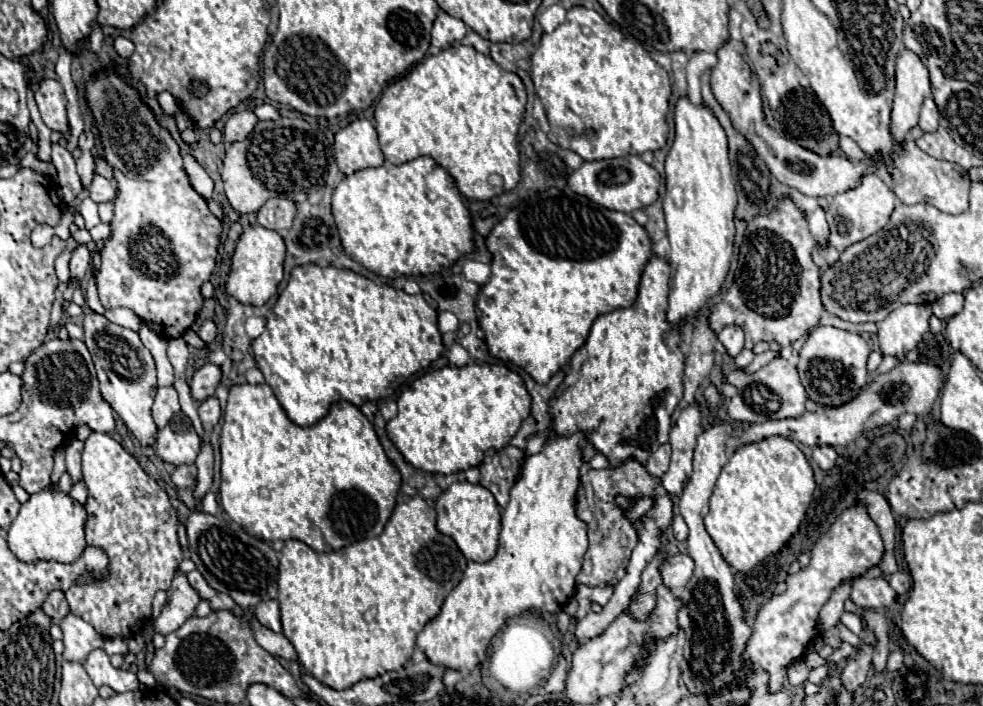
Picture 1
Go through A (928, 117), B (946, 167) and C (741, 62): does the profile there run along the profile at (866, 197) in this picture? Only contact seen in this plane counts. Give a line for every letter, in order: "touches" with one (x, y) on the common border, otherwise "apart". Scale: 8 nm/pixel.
A: apart
B: touches (893, 191)
C: touches (858, 186)

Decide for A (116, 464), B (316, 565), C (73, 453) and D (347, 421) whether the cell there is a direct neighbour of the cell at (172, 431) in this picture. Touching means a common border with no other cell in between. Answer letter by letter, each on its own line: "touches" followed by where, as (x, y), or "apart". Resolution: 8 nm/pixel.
A: apart
B: apart
C: apart
D: apart

